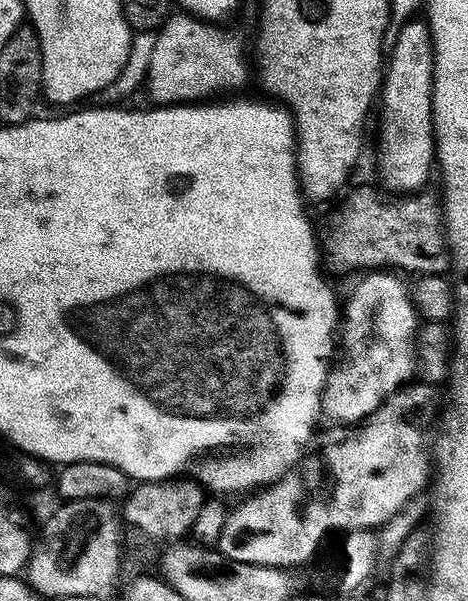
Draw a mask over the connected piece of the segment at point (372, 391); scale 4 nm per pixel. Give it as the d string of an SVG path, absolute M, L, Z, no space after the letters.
M371 272L366 276L363 276L363 279L355 286L355 291L351 294L351 299L347 302L347 307L342 307L341 310L341 350L343 346L343 355L338 358L337 361L328 369L327 372L327 383L323 389L323 412L322 417L327 418L331 422L355 422L354 424L362 423L374 410L377 409L382 402L386 401L391 394L395 393L400 386L406 386L412 381L411 378L416 377L417 374L417 331L421 325L420 315L417 313L417 307L413 301L412 291L409 289L408 283L407 286L402 282L400 275L395 272Z

